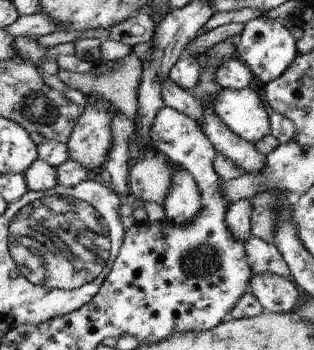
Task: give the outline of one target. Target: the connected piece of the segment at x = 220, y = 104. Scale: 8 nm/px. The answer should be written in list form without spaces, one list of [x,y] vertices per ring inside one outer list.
[[[258,87],[221,89],[211,100],[215,116],[242,140],[255,143],[270,134],[269,110]]]

